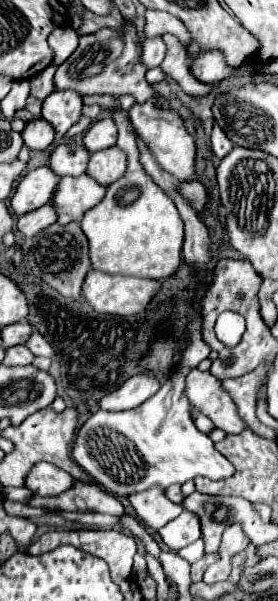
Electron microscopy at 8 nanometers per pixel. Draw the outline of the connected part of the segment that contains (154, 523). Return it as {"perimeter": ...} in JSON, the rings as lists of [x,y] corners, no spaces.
{"perimeter":[[[151,488],[147,492],[129,496],[129,502],[135,508],[137,518],[153,530],[163,528],[167,522],[171,522],[173,518],[177,518],[183,512],[183,508],[179,504],[173,504],[171,500],[165,498],[163,488]]]}

